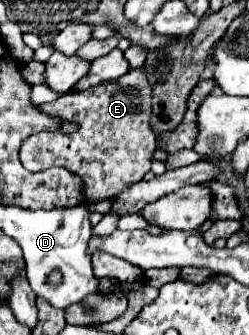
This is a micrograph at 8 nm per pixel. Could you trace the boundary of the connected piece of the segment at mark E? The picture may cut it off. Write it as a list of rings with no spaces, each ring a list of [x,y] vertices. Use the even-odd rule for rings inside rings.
[[[134,68],[120,76],[118,80],[102,82],[98,86],[92,86],[88,90],[76,92],[76,94],[64,94],[56,102],[42,104],[40,110],[52,116],[60,116],[72,122],[78,122],[80,128],[76,134],[58,134],[58,132],[40,132],[22,142],[20,148],[20,160],[26,170],[40,172],[52,166],[68,168],[70,172],[78,174],[84,180],[84,194],[88,200],[106,200],[112,198],[112,194],[120,194],[124,186],[132,186],[132,182],[140,182],[144,174],[150,170],[152,164],[152,152],[156,150],[156,136],[150,124],[152,118],[152,86],[148,78],[144,78],[144,68]]]

